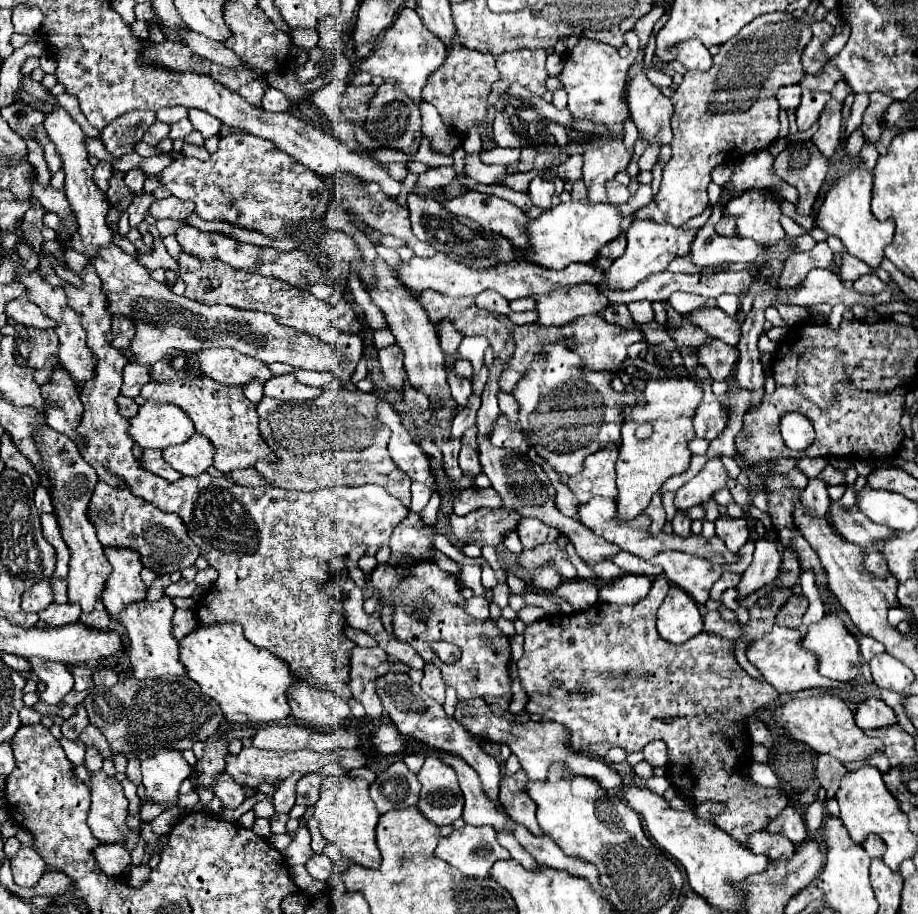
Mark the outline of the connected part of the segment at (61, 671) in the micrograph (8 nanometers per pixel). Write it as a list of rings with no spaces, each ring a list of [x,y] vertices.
[[[33,656],[27,662],[31,666],[31,672],[37,674],[47,684],[47,690],[41,694],[41,698],[47,704],[59,704],[61,698],[73,688],[73,676],[67,672],[65,664],[51,662],[51,660],[39,660]]]

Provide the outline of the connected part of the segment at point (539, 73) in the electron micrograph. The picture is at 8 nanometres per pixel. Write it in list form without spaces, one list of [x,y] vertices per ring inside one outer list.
[[[515,50],[495,56],[501,78],[495,82],[495,88],[491,88],[491,94],[501,96],[513,82],[519,82],[523,88],[529,88],[535,96],[543,96],[547,90],[545,82],[549,78],[545,70],[545,58],[545,50]]]

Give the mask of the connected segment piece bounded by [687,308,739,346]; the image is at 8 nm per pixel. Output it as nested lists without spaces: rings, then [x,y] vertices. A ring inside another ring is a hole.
[[[697,308],[687,316],[691,322],[695,322],[699,328],[709,332],[711,336],[723,340],[729,346],[739,344],[739,324],[735,318],[727,316],[719,308]]]

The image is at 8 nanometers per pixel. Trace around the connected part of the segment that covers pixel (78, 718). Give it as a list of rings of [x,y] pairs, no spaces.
[[[79,704],[79,708],[75,708],[75,714],[61,724],[61,734],[63,734],[67,740],[79,740],[79,734],[81,734],[81,730],[83,730],[87,724],[89,724],[87,712],[85,712],[83,704]]]

